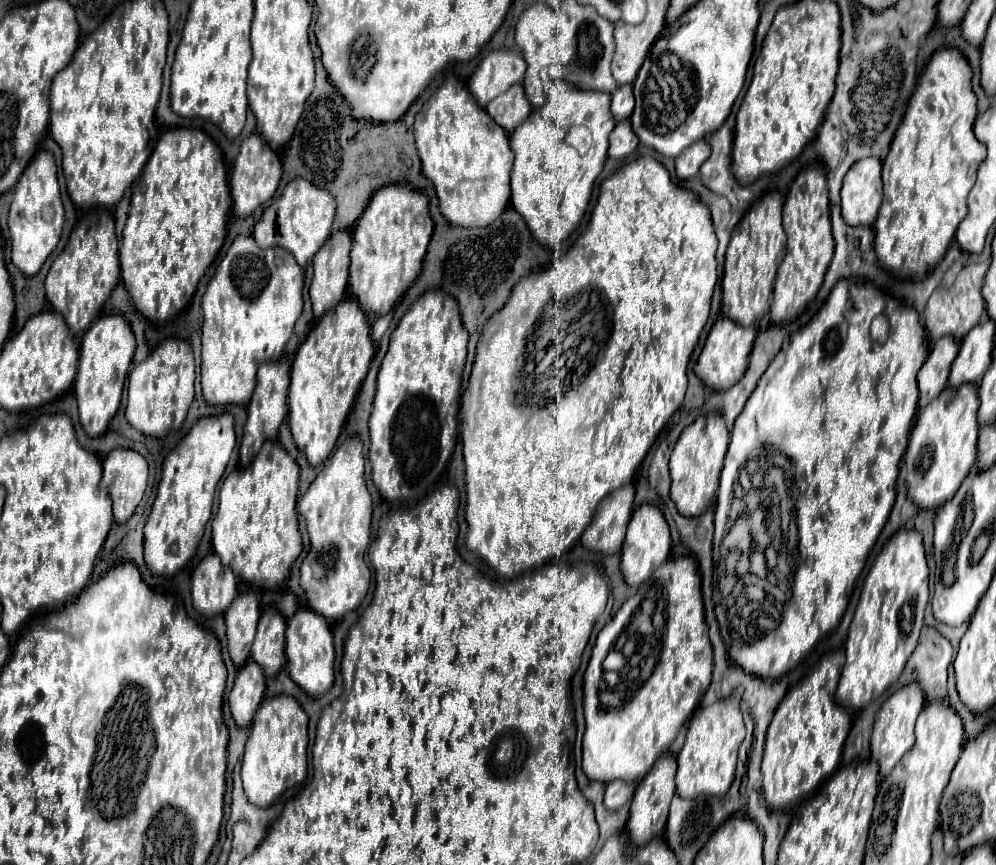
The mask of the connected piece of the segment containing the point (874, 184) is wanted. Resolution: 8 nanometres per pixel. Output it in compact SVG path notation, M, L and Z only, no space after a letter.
M866 157L856 161L846 173L840 207L842 217L848 225L872 225L882 203L882 179L880 179L882 161L878 157Z

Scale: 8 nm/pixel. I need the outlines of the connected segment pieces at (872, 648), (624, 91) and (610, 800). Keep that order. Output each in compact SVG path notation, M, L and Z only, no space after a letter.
M900 529L884 543L864 579L860 603L846 639L846 663L836 689L840 705L858 711L880 697L884 689L900 677L914 645L918 643L926 605L928 565L922 535L914 529Z
M620 85L612 93L612 115L616 121L628 119L632 109L634 109L634 95L632 95L632 85Z
M612 781L606 785L606 795L604 795L604 805L606 809L614 811L620 809L626 801L632 799L636 789L636 783L628 783L628 781Z

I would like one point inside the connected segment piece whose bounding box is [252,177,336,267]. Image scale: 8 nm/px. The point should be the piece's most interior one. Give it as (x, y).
(300, 220)

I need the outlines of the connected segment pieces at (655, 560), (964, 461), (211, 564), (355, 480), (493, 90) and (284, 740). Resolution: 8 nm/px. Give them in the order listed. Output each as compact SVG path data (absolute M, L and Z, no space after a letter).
M642 503L640 507L634 509L632 519L628 523L628 531L626 531L626 539L622 545L622 575L624 581L628 585L640 585L644 581L648 581L654 573L654 569L658 569L658 565L662 565L668 559L670 553L670 529L668 523L662 515L662 511L650 503Z
M960 385L958 389L946 387L930 405L926 405L910 433L904 463L908 467L906 485L910 499L920 509L936 509L950 501L964 481L966 473L976 463L976 439L978 439L978 413L980 401L976 385Z
M216 553L206 555L192 573L192 601L202 615L218 615L236 597L236 575L226 569Z
M350 435L330 455L326 467L300 499L298 515L310 539L310 551L300 565L300 587L306 593L308 605L330 623L336 623L364 601L370 585L364 553L370 545L372 497L364 481L364 455L358 435Z
M490 51L470 77L468 89L478 105L486 107L486 103L498 97L498 93L504 93L510 85L522 81L524 71L526 61L518 51Z
M276 695L264 699L258 707L242 759L242 783L248 801L254 805L270 805L288 787L302 783L308 773L308 717L300 703L290 695Z

